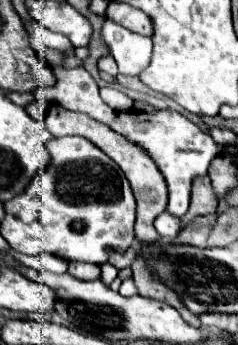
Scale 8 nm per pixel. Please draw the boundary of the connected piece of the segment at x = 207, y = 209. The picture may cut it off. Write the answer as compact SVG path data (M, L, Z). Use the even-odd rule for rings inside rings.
M206 175L196 177L192 181L192 193L190 193L190 209L186 211L186 215L182 217L182 229L194 221L194 217L198 215L212 215L216 213L218 205L216 205L216 195L212 193L212 185L210 179Z

